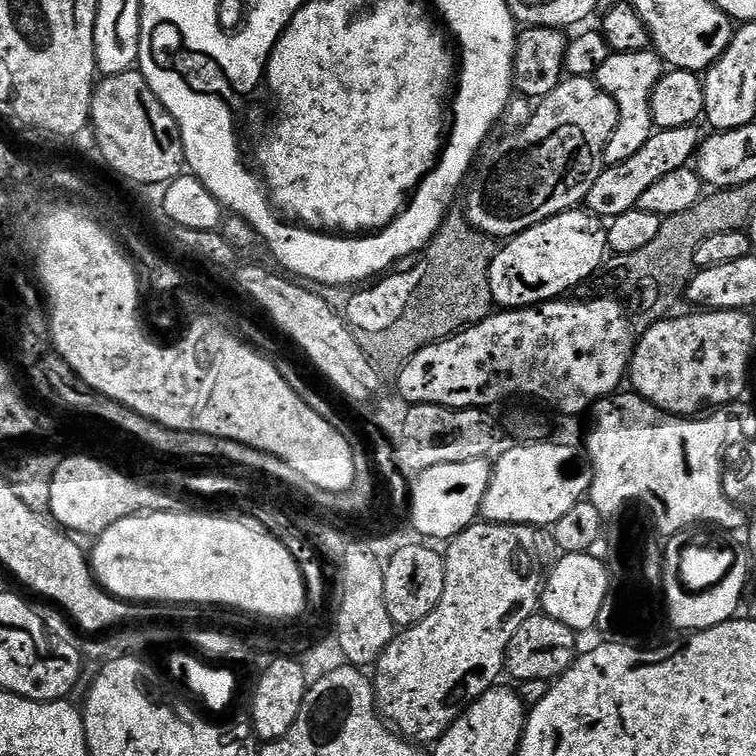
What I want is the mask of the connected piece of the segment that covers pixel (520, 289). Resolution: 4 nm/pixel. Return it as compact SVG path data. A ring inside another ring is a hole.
M573 210L558 214L546 222L530 226L530 230L511 237L505 244L508 245L505 248L503 245L497 251L494 262L488 271L492 299L504 310L531 308L534 304L545 304L547 300L561 299L565 294L571 293L568 292L571 288L576 288L583 280L590 279L596 271L597 275L606 260L604 252L609 251L608 230L605 221L587 210Z

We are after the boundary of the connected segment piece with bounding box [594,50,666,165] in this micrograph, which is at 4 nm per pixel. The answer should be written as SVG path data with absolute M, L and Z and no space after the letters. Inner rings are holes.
M655 51L613 52L594 77L600 87L611 92L620 107L620 121L604 151L605 165L626 162L630 154L638 154L654 131L652 92L666 71L665 61Z

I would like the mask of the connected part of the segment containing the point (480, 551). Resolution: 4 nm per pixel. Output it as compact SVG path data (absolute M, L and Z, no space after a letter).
M477 522L471 524L466 530L462 530L458 535L453 536L451 540L447 541L446 548L448 548L448 552L445 551L443 553L445 564L445 592L442 594L441 601L438 602L431 616L426 617L420 624L405 627L374 665L374 671L376 671L376 676L374 675L374 687L376 689L379 711L382 713L385 721L391 722L394 725L395 731L413 742L425 742L424 740L435 742L439 740L449 726L451 726L479 696L484 692L490 691L497 681L499 681L496 679L499 678L500 672L502 676L502 673L505 671L504 659L506 658L506 649L510 646L510 638L514 638L514 634L518 634L518 626L522 626L522 622L526 622L532 616L537 615L538 609L542 604L544 586L547 584L548 576L551 575L558 559L558 549L553 533L549 531L547 527L534 524L494 524L491 522Z

